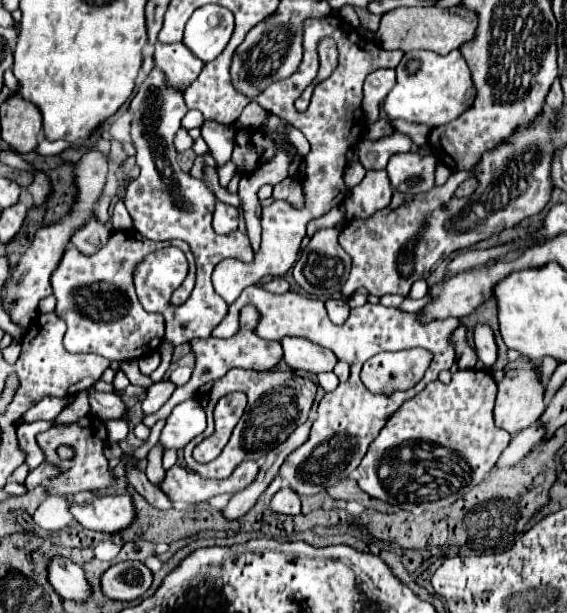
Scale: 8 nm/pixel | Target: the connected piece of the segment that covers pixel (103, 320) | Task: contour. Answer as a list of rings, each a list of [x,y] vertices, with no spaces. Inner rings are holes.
[[[130,228],[130,230],[118,230],[110,236],[110,240],[92,256],[82,254],[78,248],[68,246],[68,250],[64,250],[60,266],[56,266],[56,270],[52,272],[52,290],[56,296],[56,308],[54,312],[60,314],[60,318],[66,322],[68,330],[66,330],[66,350],[68,352],[94,352],[100,354],[108,360],[136,360],[136,356],[144,356],[154,352],[164,338],[164,320],[162,316],[154,316],[148,314],[136,300],[136,292],[134,292],[134,284],[132,284],[132,270],[136,264],[136,258],[140,256],[148,256],[158,248],[164,246],[178,246],[188,262],[190,268],[194,264],[194,256],[188,248],[186,242],[182,240],[166,240],[166,242],[154,242],[144,238],[138,230]]]

